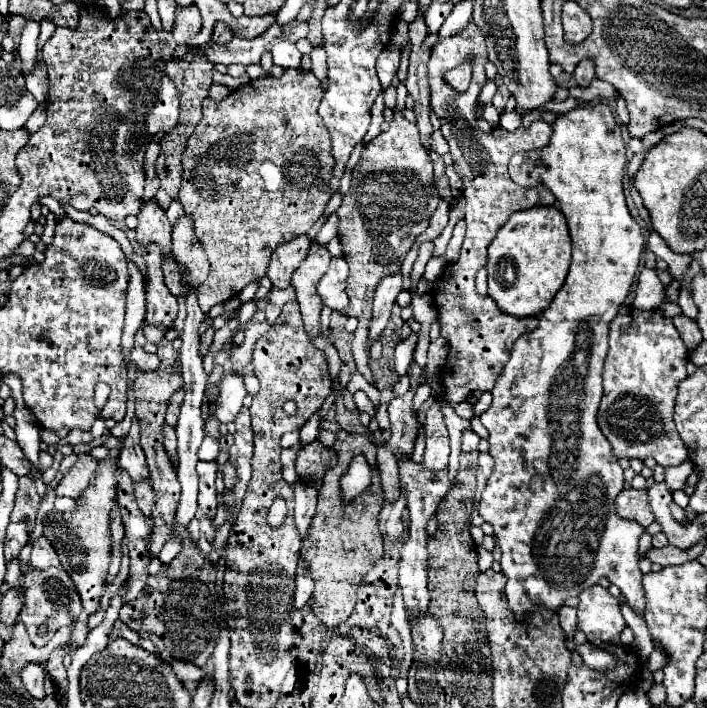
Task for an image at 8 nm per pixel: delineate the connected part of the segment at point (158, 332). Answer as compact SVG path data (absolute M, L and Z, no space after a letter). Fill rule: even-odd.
M144 321L144 323L142 323L142 333L144 333L146 343L158 345L158 343L164 339L164 335L166 335L166 327L162 327L162 325L152 325L152 323Z

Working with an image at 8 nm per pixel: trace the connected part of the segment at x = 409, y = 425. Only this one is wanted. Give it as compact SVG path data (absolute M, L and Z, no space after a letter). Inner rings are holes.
M410 389L408 393L392 399L390 405L388 405L390 433L392 435L386 441L386 447L392 453L394 451L406 451L406 455L412 455L416 429L418 429L418 421L412 415L412 397L414 397L414 389Z

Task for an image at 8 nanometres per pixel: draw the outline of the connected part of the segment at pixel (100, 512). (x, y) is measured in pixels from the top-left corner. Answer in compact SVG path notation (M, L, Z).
M110 451L108 459L102 459L98 465L98 475L90 481L90 487L82 493L78 499L78 511L74 513L60 513L54 517L54 511L46 513L42 519L44 525L44 535L50 539L54 545L62 567L66 573L70 573L72 581L76 583L76 589L82 597L84 611L92 615L98 609L98 601L102 597L102 585L108 573L110 565L110 531L108 531L108 521L110 521L110 511L114 509L114 499L116 499L116 481L118 481L118 451Z

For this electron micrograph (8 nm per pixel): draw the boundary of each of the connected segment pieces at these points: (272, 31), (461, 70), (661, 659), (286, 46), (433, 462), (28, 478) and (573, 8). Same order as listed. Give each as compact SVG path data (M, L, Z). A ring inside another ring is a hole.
M274 23L266 33L262 33L256 39L246 39L244 41L244 39L234 37L228 45L216 45L216 43L208 45L206 43L202 49L212 63L254 65L254 63L260 63L260 57L266 51L264 47L268 47L276 37L280 37L280 33L282 33L282 25Z
M464 61L464 63L458 65L456 69L448 71L444 77L446 77L446 81L448 81L456 91L464 91L464 89L468 87L470 79L472 79L472 65L470 65L470 61Z
M658 645L654 647L654 653L648 657L648 671L656 671L662 669L666 663L666 657L662 655L662 651L658 651Z
M278 41L278 43L274 43L272 49L270 49L270 53L274 57L274 63L280 65L280 67L284 67L284 69L288 69L288 67L298 69L300 67L302 53L290 41Z
M438 403L434 405L434 409L428 409L424 431L426 431L426 451L424 451L422 467L428 471L446 469L450 443L448 443L448 431L446 431L444 417L438 409Z
M22 475L18 477L18 491L16 491L16 501L14 501L14 511L10 515L12 521L24 521L28 525L28 533L34 529L34 519L36 511L40 507L40 497L36 493L34 477L32 475Z
M564 3L562 7L562 25L564 25L564 39L568 43L582 43L590 31L592 31L592 21L586 11L578 3Z

